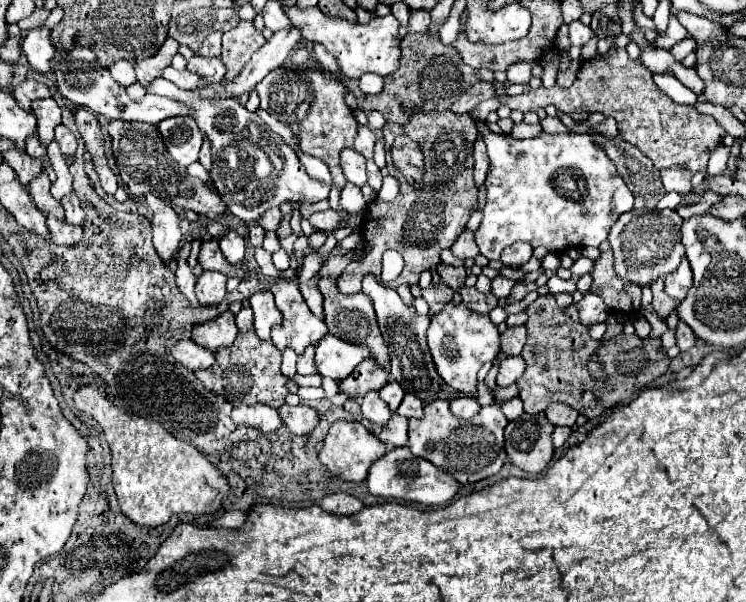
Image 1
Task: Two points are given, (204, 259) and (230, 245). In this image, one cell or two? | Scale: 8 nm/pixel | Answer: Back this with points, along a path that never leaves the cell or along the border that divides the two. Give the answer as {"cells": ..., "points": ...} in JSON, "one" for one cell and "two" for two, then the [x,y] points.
{"cells":"two","points":[[218,239],[219,247],[221,248],[221,251],[223,252],[225,259],[234,266],[243,265]]}

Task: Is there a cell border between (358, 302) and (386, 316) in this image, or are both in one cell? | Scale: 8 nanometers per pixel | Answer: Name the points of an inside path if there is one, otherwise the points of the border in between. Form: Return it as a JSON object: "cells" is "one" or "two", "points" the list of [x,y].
{"cells":"two","points":[[362,292],[366,293],[370,300],[373,300],[377,323],[390,355],[390,367],[388,370]]}

